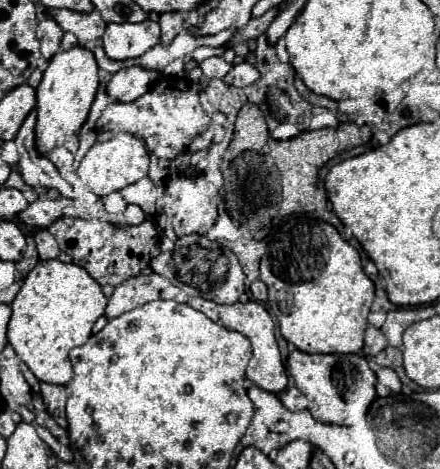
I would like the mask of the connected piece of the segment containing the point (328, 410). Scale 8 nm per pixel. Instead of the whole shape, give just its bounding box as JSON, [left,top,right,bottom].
[289,350,377,426]

